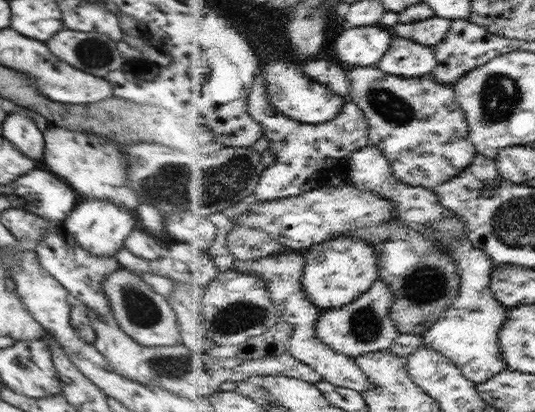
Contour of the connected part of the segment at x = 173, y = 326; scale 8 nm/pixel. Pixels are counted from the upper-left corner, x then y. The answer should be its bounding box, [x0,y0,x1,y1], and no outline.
[103,268,187,347]

